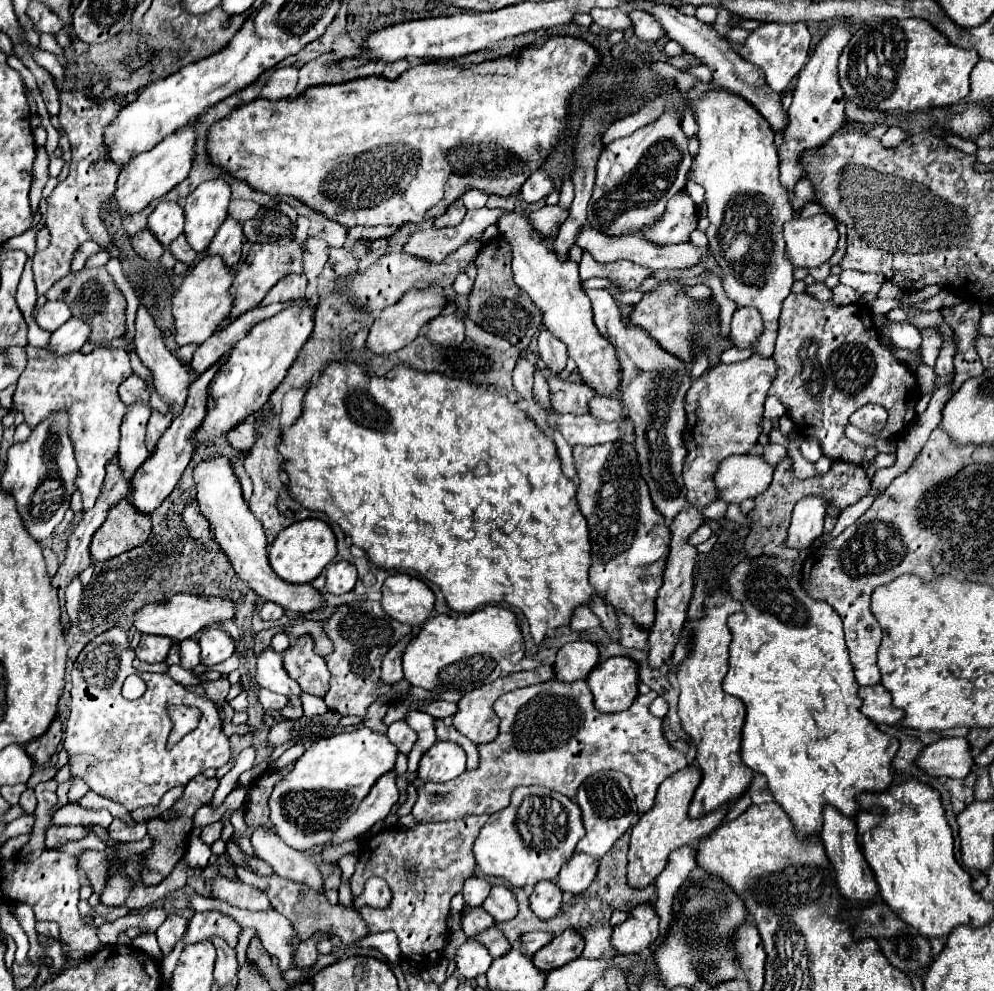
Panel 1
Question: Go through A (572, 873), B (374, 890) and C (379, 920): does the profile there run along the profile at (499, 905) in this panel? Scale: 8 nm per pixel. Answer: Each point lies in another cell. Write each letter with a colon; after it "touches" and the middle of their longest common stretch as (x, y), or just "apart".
A: apart
B: apart
C: apart

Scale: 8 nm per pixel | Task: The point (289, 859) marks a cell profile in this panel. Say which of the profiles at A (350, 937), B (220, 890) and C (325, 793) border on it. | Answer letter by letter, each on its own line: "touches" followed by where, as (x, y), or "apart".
A: touches (298, 882)
B: apart
C: touches (286, 843)

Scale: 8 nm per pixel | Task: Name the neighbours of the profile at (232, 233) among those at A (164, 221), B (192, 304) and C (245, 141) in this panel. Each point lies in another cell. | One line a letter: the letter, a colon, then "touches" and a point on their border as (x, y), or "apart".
A: apart
B: touches (222, 260)
C: apart

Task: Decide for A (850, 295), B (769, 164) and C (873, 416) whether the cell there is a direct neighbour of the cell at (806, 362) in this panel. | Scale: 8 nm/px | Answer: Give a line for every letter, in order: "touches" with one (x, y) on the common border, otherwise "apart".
A: touches (843, 304)
B: touches (777, 324)
C: touches (876, 404)

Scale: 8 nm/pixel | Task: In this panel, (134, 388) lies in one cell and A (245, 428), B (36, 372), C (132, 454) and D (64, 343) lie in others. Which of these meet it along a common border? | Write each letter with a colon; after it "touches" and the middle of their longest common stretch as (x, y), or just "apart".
A: apart
B: touches (118, 389)
C: touches (140, 402)
D: apart

